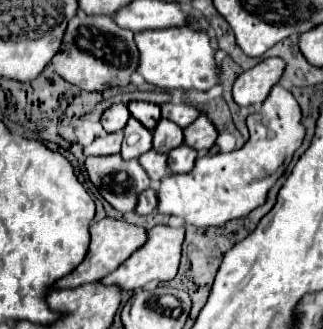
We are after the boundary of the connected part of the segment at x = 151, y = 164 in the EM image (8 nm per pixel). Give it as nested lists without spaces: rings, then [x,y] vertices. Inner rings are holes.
[[[154,149],[142,153],[142,157],[138,157],[140,165],[146,169],[146,173],[150,175],[150,179],[154,183],[158,183],[166,173],[168,173],[168,165],[166,165],[166,155],[164,153],[158,153]]]

